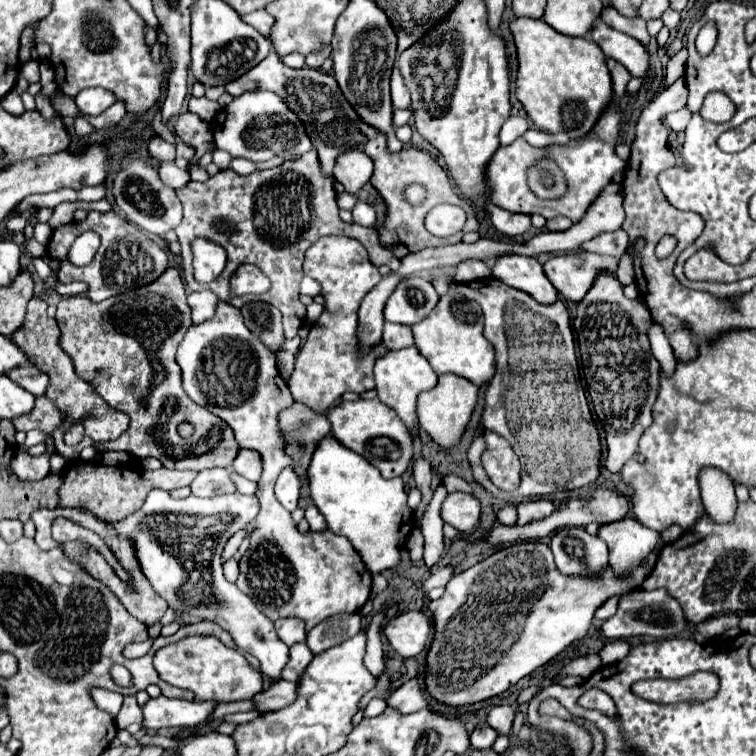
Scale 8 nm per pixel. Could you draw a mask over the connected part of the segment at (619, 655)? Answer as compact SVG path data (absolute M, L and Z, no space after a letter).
M613 640L613 642L607 642L601 648L599 656L601 656L603 664L613 664L617 660L623 660L627 656L627 652L629 652L629 642L625 642L625 640Z

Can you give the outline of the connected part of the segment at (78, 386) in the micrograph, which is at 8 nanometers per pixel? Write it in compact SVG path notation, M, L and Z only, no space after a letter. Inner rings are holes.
M31 298L29 306L27 306L27 316L25 316L25 322L23 326L11 334L11 342L17 344L19 348L23 348L23 352L27 352L27 358L41 370L49 376L49 386L47 386L47 392L45 396L57 406L57 410L61 412L63 416L63 422L59 428L55 428L53 432L53 444L55 444L55 452L59 456L63 456L67 462L73 462L73 460L79 460L79 452L87 446L91 446L93 442L99 442L99 440L115 440L119 438L125 430L127 430L127 424L129 424L129 418L123 414L123 412L115 412L113 408L109 408L97 394L95 390L91 388L91 384L87 384L85 380L81 380L79 376L75 376L75 370L73 370L73 362L71 358L61 350L59 346L59 328L57 328L57 322L55 318L49 318L47 316L47 302L39 300L39 298ZM77 420L83 420L85 424L85 438L75 446L75 448L67 448L65 442L63 442L63 434L65 430L77 422Z

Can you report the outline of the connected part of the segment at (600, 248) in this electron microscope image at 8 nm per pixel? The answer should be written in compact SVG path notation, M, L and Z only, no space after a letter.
M617 230L617 232L599 234L597 238L585 242L583 250L607 254L607 256L623 256L627 250L627 244L629 244L629 236L623 230Z

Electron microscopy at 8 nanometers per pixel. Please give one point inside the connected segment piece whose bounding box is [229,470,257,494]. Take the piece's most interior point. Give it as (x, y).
(244, 486)

